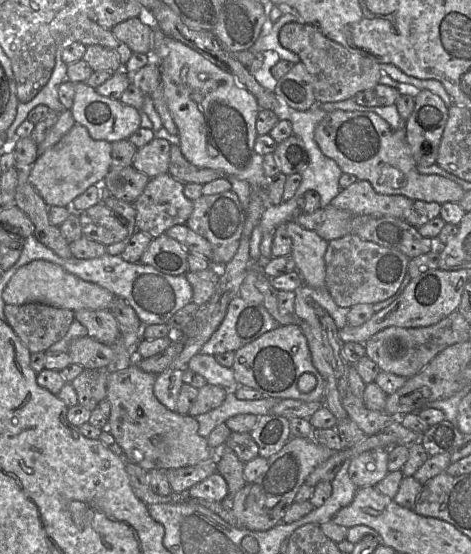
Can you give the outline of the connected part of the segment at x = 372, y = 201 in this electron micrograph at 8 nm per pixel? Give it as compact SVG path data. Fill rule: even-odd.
M357 180L342 189L331 200L330 206L347 210L354 215L367 215L372 218L395 217L405 219L414 201L402 195L377 193L365 180Z

